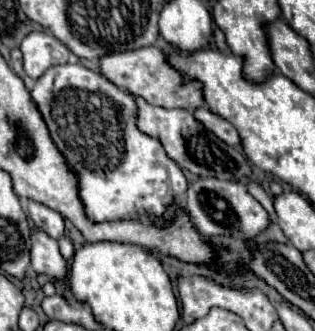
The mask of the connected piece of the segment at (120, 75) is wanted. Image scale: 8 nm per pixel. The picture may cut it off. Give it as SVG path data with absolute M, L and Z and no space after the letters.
M157 46L107 54L101 58L101 74L115 86L125 88L133 96L145 98L153 106L187 108L187 110L203 106L203 90L199 90L199 82L183 82L183 78L179 78L179 74L175 74L175 70L167 66L167 52L163 52Z

